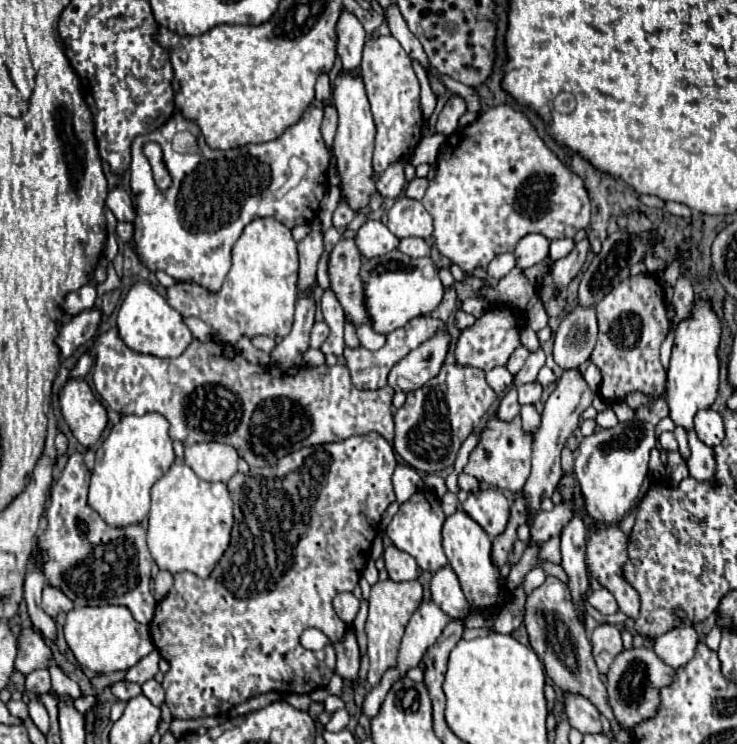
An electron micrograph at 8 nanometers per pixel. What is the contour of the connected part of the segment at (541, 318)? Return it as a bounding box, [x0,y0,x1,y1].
[526,294,548,330]

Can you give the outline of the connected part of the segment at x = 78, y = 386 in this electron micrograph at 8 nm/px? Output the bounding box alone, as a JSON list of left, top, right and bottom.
[60,378,106,446]

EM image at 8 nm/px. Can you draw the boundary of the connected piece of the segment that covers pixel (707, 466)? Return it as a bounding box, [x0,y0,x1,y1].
[688,432,716,482]

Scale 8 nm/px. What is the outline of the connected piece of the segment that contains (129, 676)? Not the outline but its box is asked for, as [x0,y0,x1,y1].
[124,650,160,684]

